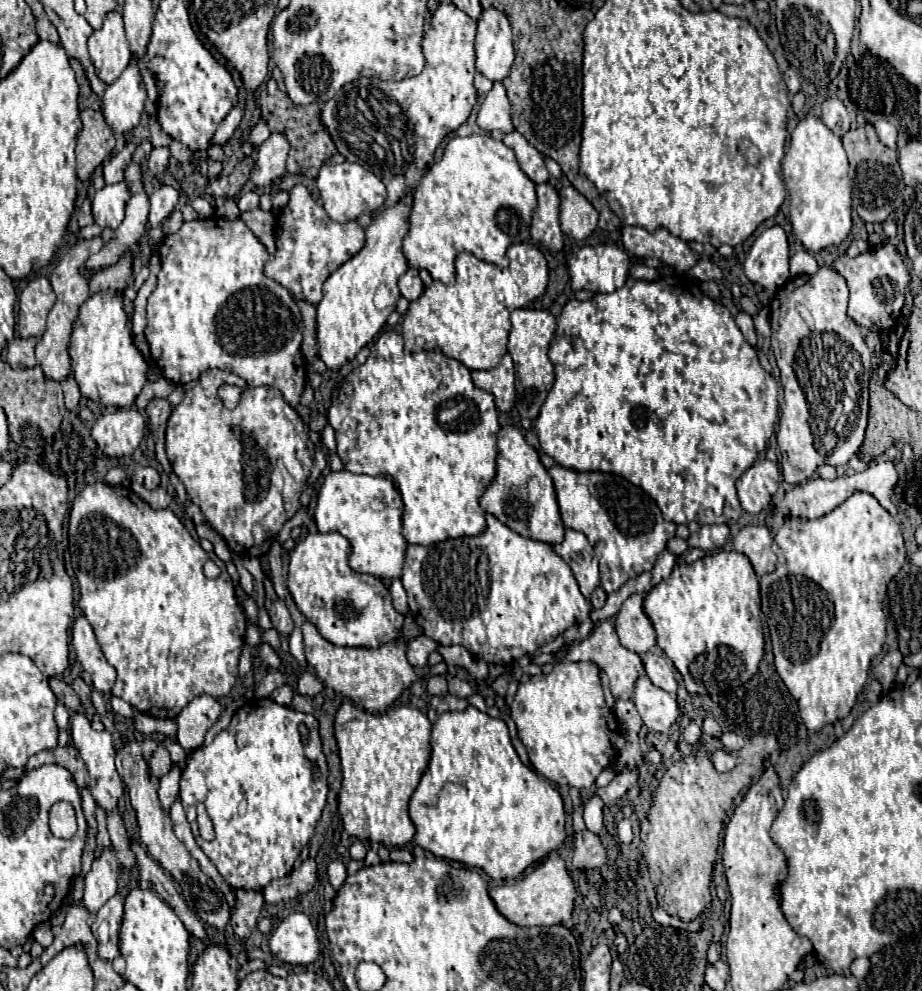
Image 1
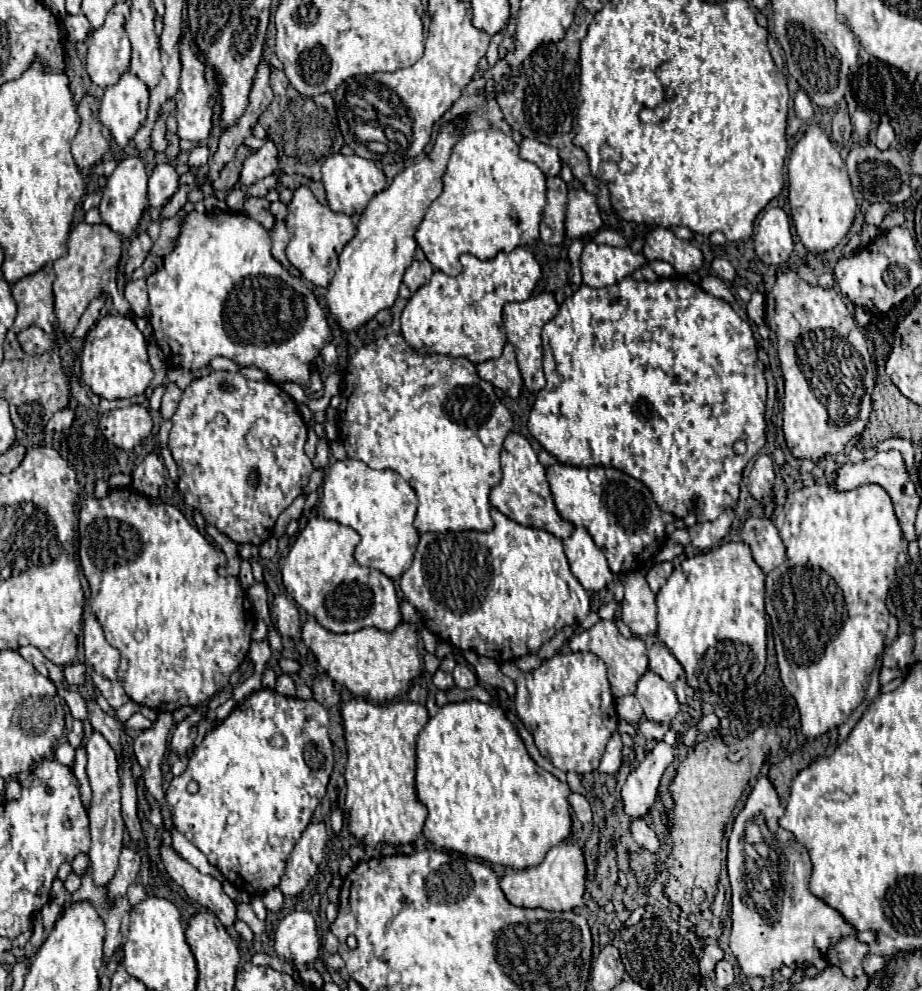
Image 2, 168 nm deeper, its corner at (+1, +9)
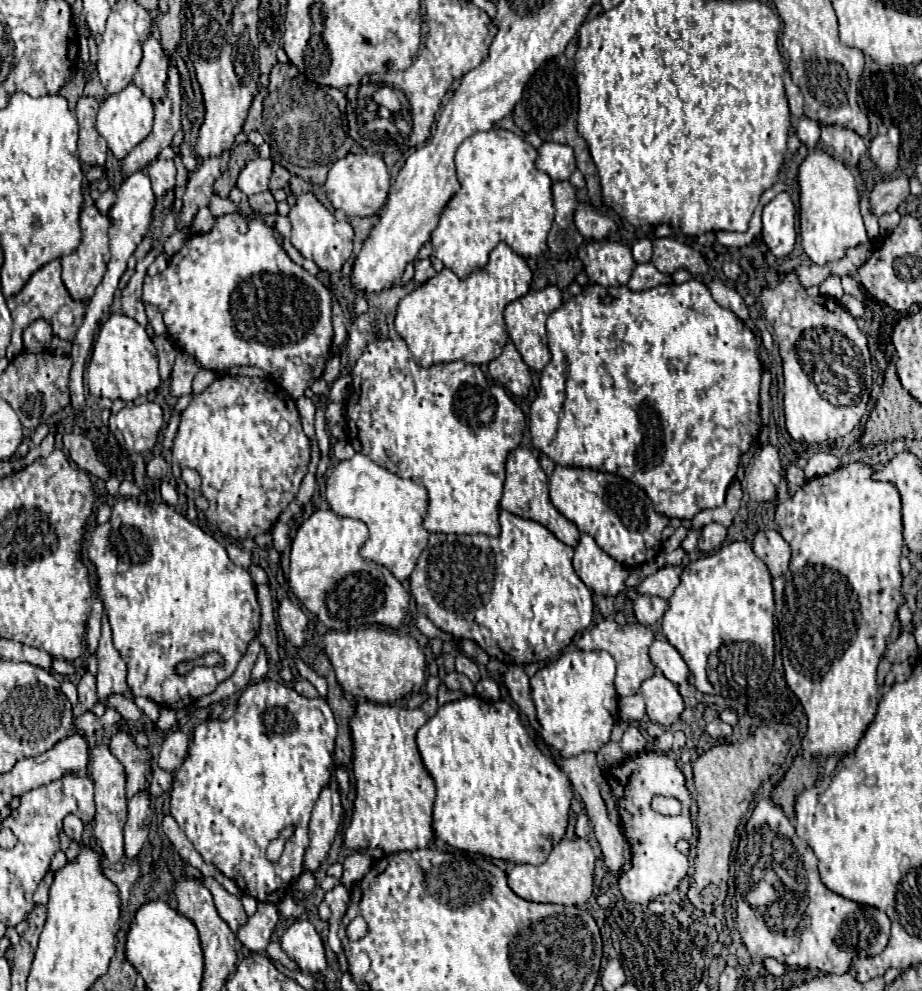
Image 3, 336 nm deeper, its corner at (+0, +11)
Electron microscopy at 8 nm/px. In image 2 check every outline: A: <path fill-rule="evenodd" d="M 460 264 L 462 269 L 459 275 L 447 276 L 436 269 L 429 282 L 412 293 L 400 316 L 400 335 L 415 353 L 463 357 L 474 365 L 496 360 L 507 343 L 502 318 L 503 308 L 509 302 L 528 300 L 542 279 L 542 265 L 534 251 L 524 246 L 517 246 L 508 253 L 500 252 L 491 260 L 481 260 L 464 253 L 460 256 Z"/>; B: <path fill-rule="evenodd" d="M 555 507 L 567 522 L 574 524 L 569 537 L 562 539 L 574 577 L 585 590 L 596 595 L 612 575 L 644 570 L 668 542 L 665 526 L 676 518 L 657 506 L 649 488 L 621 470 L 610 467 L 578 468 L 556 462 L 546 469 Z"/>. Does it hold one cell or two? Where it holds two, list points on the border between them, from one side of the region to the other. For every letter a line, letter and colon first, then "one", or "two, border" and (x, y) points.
A: one
B: two, border (574, 527), (581, 525), (588, 532), (592, 541), (602, 551), (612, 574)

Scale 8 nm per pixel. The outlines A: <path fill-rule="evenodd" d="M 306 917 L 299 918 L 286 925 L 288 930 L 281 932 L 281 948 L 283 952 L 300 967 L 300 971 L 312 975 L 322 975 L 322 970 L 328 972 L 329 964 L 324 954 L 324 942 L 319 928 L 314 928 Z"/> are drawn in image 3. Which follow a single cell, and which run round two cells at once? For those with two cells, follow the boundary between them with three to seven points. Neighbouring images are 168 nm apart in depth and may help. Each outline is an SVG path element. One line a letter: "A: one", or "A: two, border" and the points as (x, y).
A: one

